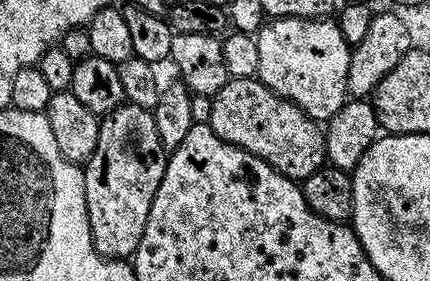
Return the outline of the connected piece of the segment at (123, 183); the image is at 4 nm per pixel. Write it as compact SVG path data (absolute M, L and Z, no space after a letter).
M124 110L118 111L114 120L106 119L101 125L97 151L107 158L107 164L101 166L101 160L90 160L84 169L93 246L106 260L128 261L145 243L151 206L163 175L162 157L149 154L157 148L159 132L145 132L145 127L133 122Z

